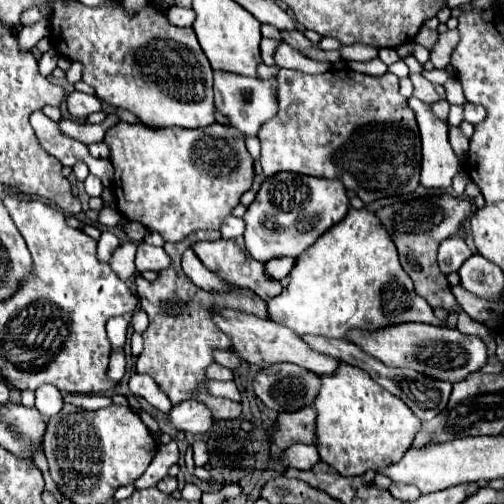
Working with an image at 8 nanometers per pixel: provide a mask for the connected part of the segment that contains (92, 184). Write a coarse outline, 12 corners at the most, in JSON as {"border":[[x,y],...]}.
{"border":[[95,175],[85,179],[89,197],[101,197],[103,185]]}

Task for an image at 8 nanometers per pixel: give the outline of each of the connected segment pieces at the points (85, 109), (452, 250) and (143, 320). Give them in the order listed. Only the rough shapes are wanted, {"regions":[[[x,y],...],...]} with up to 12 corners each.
{"regions":[[[81,91],[67,95],[71,117],[85,119],[101,111],[101,101],[95,95]],[[461,237],[439,245],[441,273],[457,271],[473,253]],[[137,309],[130,324],[142,334],[149,325],[147,314]]]}

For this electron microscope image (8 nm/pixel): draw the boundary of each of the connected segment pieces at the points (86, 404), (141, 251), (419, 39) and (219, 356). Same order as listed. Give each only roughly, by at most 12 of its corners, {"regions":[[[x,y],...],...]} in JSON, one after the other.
{"regions":[[[67,394],[63,401],[85,410],[113,403],[109,397]],[[137,245],[137,271],[163,271],[171,263],[163,247]],[[422,26],[414,41],[431,51],[438,32]],[[217,351],[219,365],[237,369],[239,357],[235,351]]]}

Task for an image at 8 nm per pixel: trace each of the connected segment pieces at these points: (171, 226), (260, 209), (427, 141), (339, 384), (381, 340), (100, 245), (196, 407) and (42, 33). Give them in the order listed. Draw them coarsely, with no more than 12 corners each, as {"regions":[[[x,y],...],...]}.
{"regions":[[[107,129],[119,213],[183,241],[251,189],[245,135]],[[277,173],[247,207],[245,247],[297,257],[349,211],[339,179]],[[411,97],[421,131],[421,185],[447,189],[459,171],[447,123]],[[339,363],[315,409],[321,461],[345,477],[397,463],[421,421]],[[399,323],[349,343],[391,367],[457,383],[487,347],[449,327]],[[103,231],[97,241],[97,259],[109,263],[119,245],[112,232]],[[183,401],[169,413],[173,429],[193,435],[213,425],[199,401]],[[43,19],[17,33],[23,51],[49,37],[49,21]]]}

